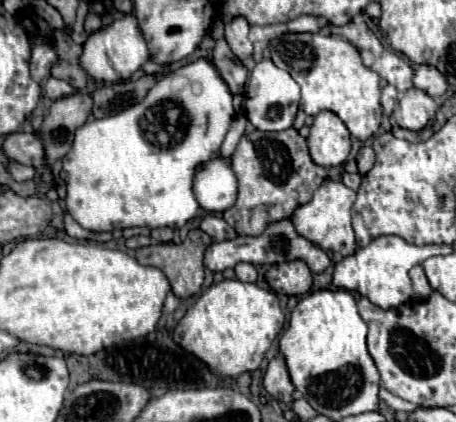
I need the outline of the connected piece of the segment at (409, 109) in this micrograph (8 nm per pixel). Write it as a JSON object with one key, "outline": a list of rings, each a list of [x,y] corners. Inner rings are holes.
{"outline":[[[411,88],[399,96],[399,106],[395,110],[395,122],[407,130],[423,130],[437,112],[437,102],[423,90]]]}

